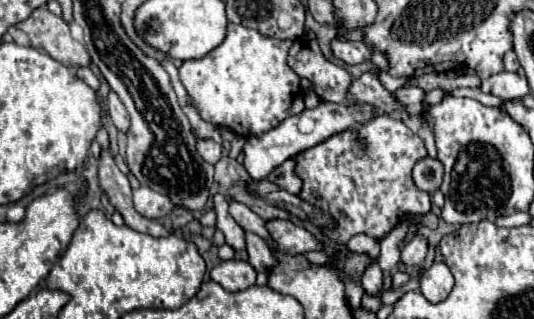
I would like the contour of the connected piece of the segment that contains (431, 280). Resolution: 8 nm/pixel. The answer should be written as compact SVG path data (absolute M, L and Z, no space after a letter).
M434 261L432 267L420 279L420 291L430 303L440 303L454 287L454 275L446 263Z

